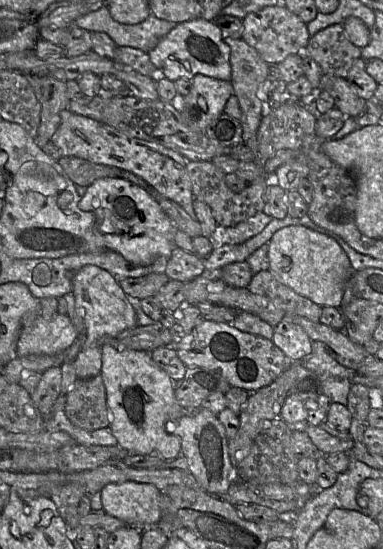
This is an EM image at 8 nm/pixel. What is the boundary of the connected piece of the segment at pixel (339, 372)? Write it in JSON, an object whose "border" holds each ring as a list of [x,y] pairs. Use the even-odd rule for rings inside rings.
{"border":[[[312,341],[312,353],[303,361],[305,368],[313,371],[322,381],[323,395],[333,402],[347,405],[351,379],[356,372],[341,365],[327,351],[321,341]]]}

